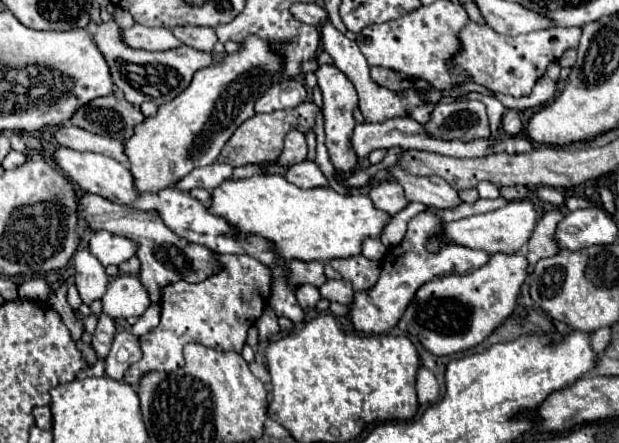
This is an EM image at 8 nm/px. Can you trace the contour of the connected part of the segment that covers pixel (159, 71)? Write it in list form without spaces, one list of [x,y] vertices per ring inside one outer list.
[[[115,21],[101,23],[101,25],[89,23],[89,31],[95,37],[95,43],[97,43],[101,55],[107,59],[115,87],[119,91],[123,91],[125,99],[133,105],[141,105],[143,101],[151,101],[155,105],[169,103],[171,99],[175,99],[177,95],[181,95],[189,87],[195,71],[213,65],[211,53],[197,51],[197,49],[187,47],[187,45],[181,45],[181,47],[171,49],[171,51],[155,51],[155,53],[131,49],[123,43],[121,29]]]

